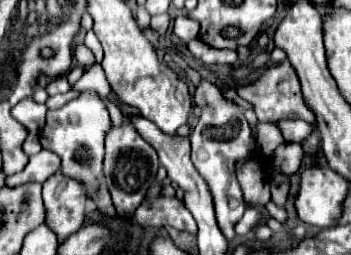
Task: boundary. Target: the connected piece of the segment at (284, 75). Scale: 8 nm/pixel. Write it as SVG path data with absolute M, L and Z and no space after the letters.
M280 61L274 67L268 67L260 79L256 79L250 85L242 85L236 89L238 97L248 101L254 107L254 113L260 123L276 123L280 119L304 119L304 121L314 121L314 113L306 107L306 101L302 99L302 89L300 89L300 79L290 65L290 61Z

